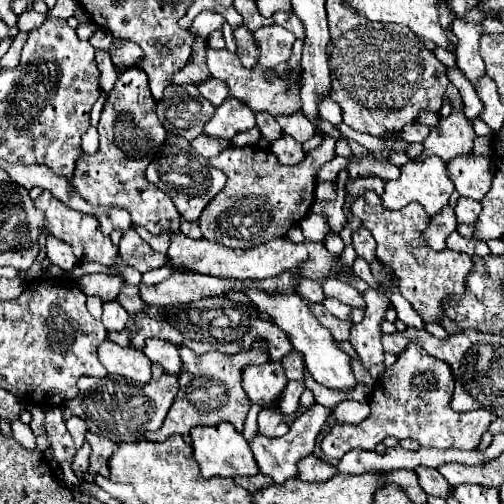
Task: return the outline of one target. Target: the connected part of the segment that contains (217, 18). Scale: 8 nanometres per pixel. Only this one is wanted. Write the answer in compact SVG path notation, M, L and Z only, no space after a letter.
M202 12L202 14L198 14L194 18L194 24L192 24L190 30L196 32L198 36L202 36L202 38L208 38L208 34L212 30L222 30L222 26L224 26L224 18L220 14L216 14L216 12Z

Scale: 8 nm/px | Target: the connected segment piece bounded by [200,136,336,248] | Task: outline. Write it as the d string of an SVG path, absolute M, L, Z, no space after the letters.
M324 136L322 144L306 154L306 160L302 160L296 166L284 166L266 148L260 148L260 146L244 146L244 148L228 146L224 152L220 152L216 158L210 160L210 164L220 168L226 174L228 180L226 180L224 190L220 190L212 198L212 202L206 206L206 210L200 216L200 228L202 228L204 238L214 240L214 242L222 242L228 248L254 248L258 244L272 240L272 238L284 238L286 232L292 226L296 226L310 212L310 208L314 204L316 174L318 174L322 164L330 162L336 156L334 150L336 150L336 140L330 138L330 136Z

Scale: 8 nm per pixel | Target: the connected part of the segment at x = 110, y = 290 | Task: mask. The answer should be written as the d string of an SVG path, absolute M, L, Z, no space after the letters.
M86 274L78 280L78 284L84 294L94 294L104 302L108 302L108 300L116 300L123 280L117 275Z

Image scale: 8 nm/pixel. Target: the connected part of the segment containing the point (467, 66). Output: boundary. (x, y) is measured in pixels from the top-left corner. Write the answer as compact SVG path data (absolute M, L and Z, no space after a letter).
M456 18L452 24L452 32L458 38L458 48L456 48L456 64L458 68L466 74L466 78L476 84L476 80L486 74L484 62L480 58L480 36L484 34L482 24L468 22L462 18Z

